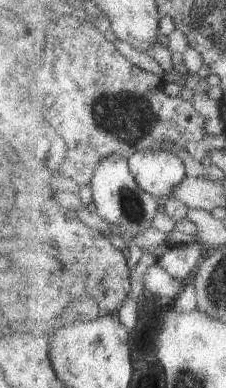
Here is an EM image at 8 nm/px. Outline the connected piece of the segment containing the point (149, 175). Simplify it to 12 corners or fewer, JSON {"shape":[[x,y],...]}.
{"shape":[[140,151],[127,161],[142,190],[170,197],[186,178],[172,151]]}

